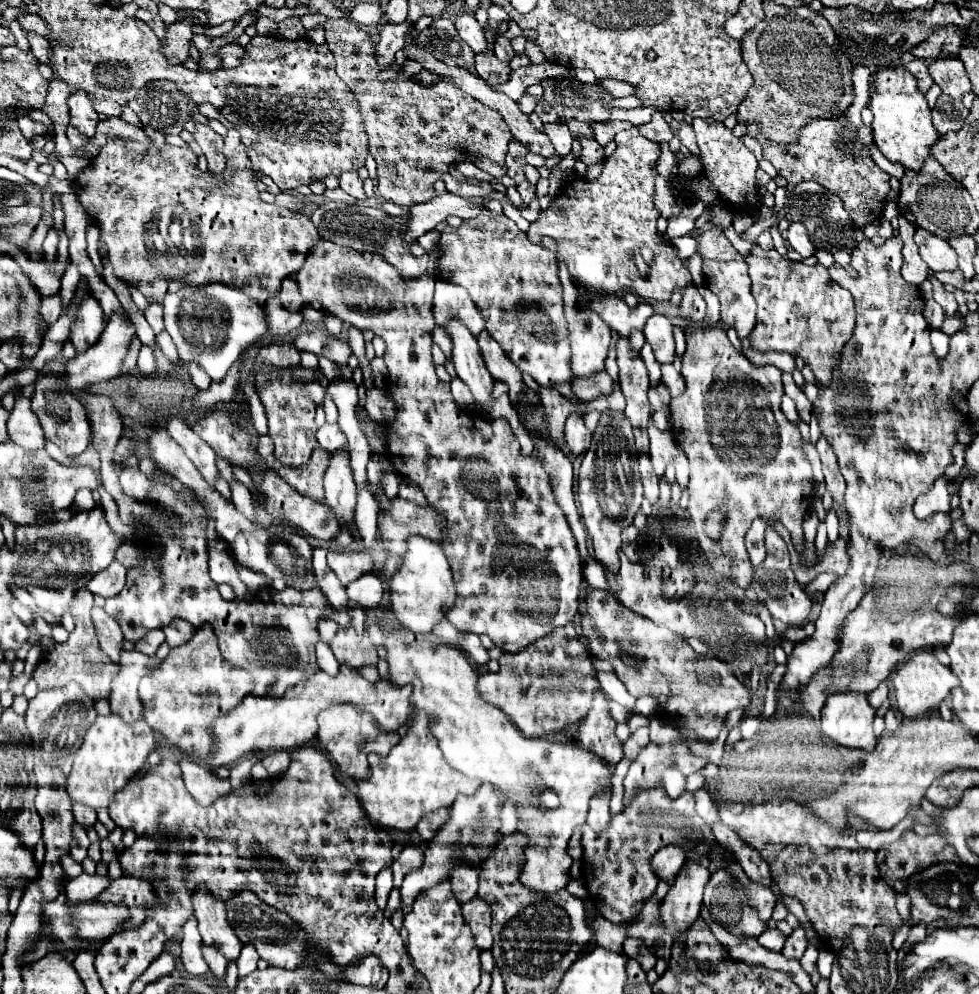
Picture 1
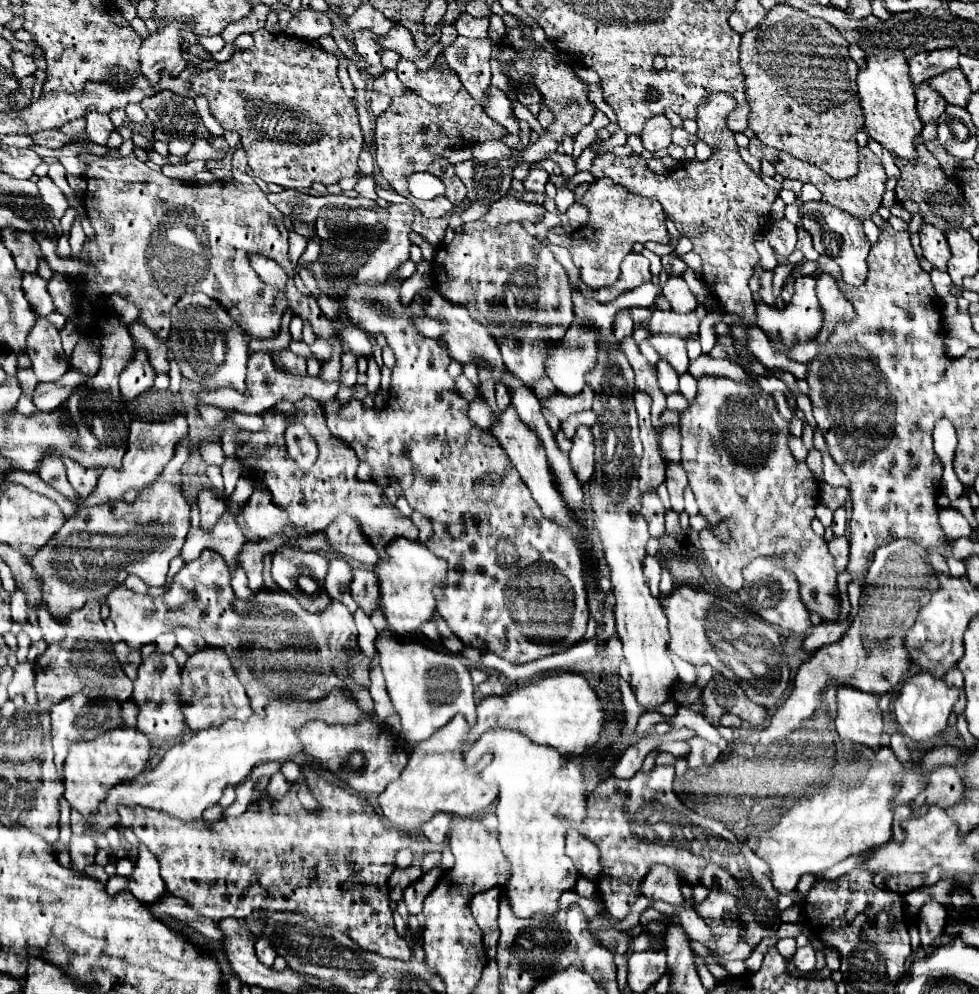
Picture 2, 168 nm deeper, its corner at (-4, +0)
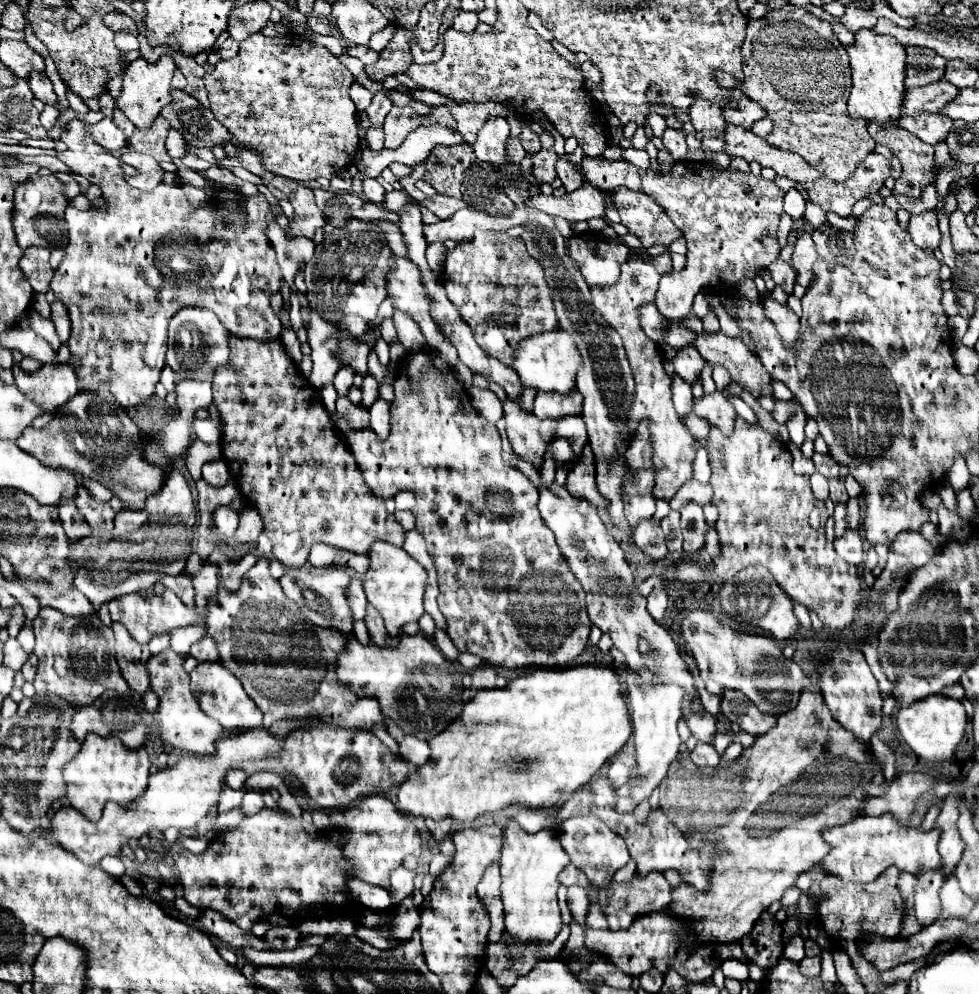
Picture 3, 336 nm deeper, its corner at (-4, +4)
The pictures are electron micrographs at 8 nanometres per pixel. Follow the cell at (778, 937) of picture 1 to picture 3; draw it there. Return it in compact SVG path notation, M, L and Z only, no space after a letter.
M794 935L786 945L784 945L784 957L790 961L800 961L804 957L804 939L800 935Z

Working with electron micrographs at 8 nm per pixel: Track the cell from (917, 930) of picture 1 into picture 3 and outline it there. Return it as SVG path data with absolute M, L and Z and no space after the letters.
M932 871L932 873L920 873L918 875L914 909L916 909L916 917L918 917L922 927L932 925L932 921L936 921L942 913L940 911L940 897L938 897L942 881L944 881L942 871Z

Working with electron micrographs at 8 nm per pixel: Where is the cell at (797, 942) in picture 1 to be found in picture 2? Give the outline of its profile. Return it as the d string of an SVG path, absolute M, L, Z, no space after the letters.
M806 945L806 947L800 947L796 951L796 955L792 957L792 963L796 965L796 969L806 975L806 973L812 973L814 967L816 967L816 953L812 949L812 945Z

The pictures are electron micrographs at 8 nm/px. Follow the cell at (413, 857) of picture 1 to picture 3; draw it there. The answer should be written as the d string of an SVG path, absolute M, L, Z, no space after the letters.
M398 867L392 871L390 875L390 897L392 897L392 905L398 905L404 897L414 893L414 871L408 871L404 867Z

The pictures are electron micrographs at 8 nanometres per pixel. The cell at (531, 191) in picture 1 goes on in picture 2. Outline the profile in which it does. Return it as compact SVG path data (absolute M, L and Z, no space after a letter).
M534 167L534 169L528 173L528 177L526 177L522 183L524 183L526 191L544 193L544 185L546 185L548 181L550 181L550 175L548 175L544 169L540 169L540 167Z

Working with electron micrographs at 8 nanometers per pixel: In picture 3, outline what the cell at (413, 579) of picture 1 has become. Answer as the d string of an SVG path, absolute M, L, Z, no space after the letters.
M376 541L370 547L368 555L370 555L370 569L364 575L364 593L368 601L382 615L386 631L390 635L398 635L402 625L410 621L418 621L424 613L422 597L426 591L428 571L414 557L410 557L402 547L396 547L386 541Z

